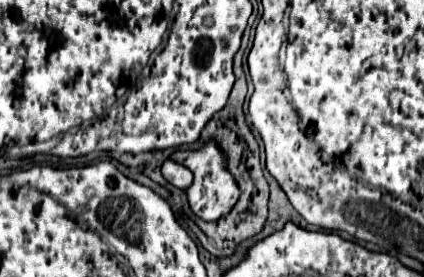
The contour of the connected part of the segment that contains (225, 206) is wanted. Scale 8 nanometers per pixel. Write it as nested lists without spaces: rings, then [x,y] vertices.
[[[208,141],[204,147],[196,149],[196,151],[174,153],[172,159],[182,163],[184,167],[188,167],[192,171],[192,175],[194,175],[190,187],[186,187],[188,205],[190,205],[194,215],[198,215],[204,221],[218,221],[220,217],[224,217],[224,215],[228,215],[232,211],[232,207],[236,205],[236,201],[240,197],[240,191],[238,191],[238,185],[236,185],[232,173],[226,167],[226,155],[218,147],[218,143]]]

